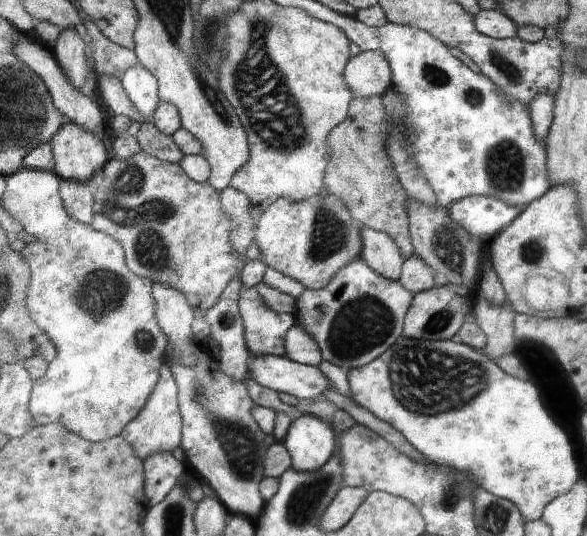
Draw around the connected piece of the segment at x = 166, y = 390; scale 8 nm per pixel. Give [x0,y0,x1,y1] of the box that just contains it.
[120,362,184,461]

